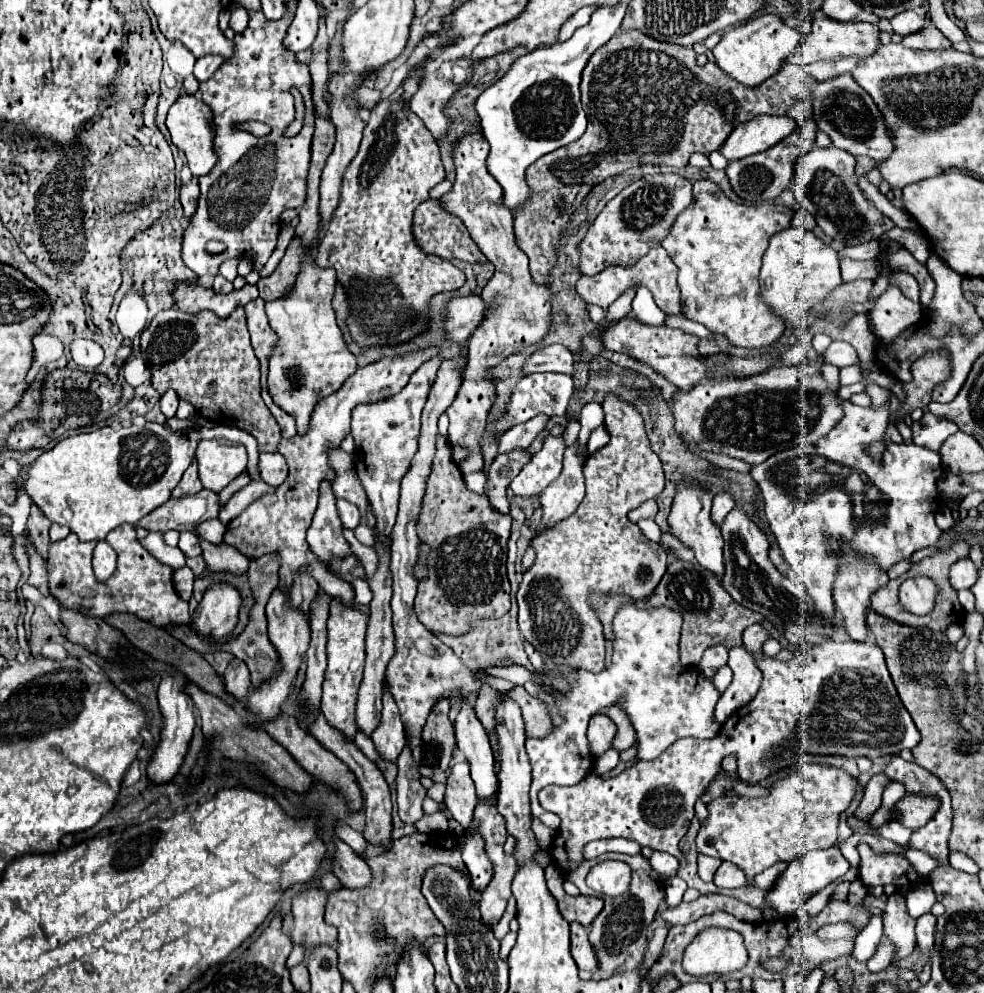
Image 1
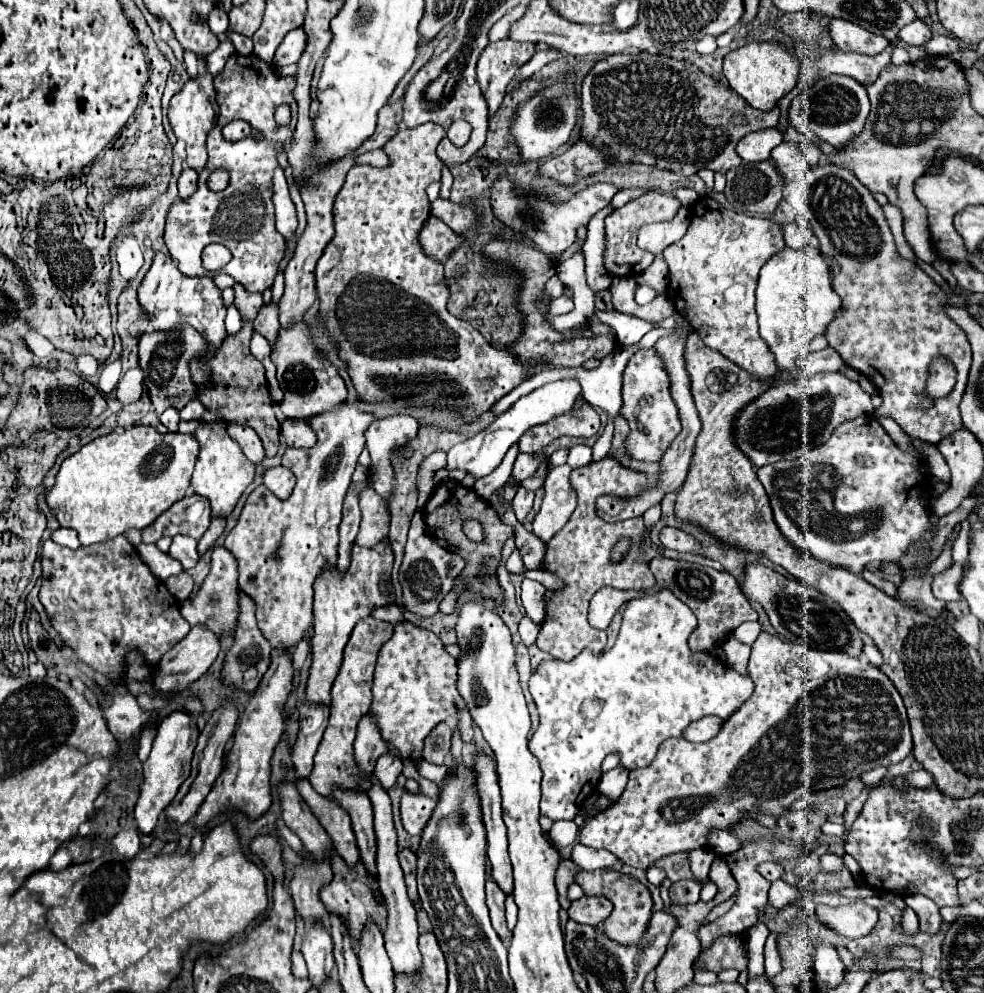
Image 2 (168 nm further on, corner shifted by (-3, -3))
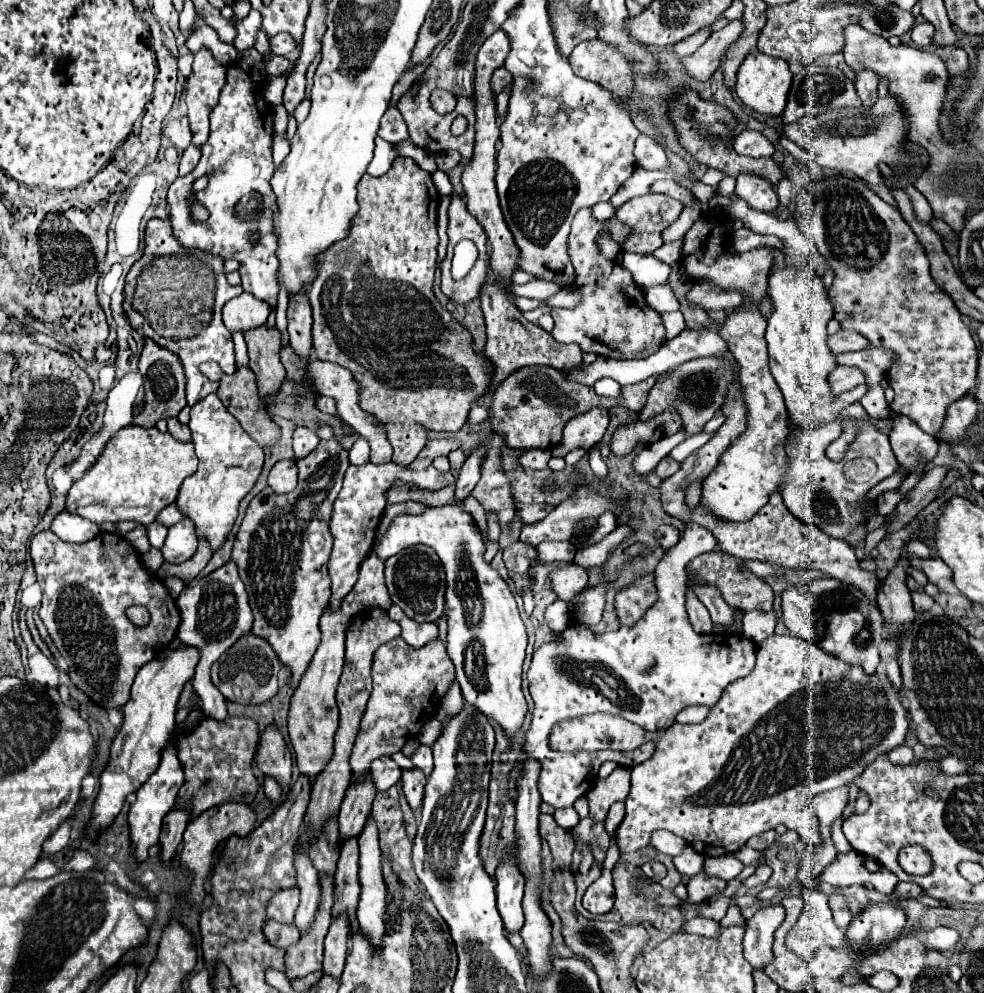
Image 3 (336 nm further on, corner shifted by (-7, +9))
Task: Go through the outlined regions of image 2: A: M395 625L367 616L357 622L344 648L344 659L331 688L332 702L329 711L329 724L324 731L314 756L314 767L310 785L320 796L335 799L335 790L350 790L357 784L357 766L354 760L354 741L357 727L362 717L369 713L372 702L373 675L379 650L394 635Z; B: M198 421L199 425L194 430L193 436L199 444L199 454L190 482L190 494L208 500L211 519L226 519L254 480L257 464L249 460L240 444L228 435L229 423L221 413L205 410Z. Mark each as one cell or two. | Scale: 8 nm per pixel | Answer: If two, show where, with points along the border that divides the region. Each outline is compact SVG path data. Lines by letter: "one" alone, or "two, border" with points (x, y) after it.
A: one
B: one

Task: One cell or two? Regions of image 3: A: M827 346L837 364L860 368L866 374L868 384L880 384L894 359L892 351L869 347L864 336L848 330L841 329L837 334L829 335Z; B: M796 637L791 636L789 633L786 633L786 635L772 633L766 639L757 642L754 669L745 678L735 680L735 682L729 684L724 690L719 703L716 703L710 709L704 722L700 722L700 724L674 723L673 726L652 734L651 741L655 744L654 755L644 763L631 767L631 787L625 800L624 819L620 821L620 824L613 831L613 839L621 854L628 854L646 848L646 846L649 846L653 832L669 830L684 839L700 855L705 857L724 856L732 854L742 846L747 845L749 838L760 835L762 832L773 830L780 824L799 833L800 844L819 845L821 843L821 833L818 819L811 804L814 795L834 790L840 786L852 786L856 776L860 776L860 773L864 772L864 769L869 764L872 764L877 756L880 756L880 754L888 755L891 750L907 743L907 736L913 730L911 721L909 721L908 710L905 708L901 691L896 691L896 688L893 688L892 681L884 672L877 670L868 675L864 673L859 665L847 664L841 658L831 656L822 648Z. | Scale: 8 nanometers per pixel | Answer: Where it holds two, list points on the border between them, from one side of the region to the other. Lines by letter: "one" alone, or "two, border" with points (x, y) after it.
A: two, border (869, 347), (845, 351), (836, 357)
B: one

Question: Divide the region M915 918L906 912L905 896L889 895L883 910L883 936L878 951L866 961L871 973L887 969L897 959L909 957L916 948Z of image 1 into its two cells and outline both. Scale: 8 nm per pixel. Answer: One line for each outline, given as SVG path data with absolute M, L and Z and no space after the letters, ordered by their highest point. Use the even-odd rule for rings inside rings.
M889 895L883 910L883 936L895 946L894 959L909 957L916 948L915 918L906 912L905 896Z
M882 936L878 951L873 955L873 958L866 961L869 971L871 971L871 973L879 973L887 969L889 965L896 961L894 959L894 951L895 946L893 946L893 943Z

